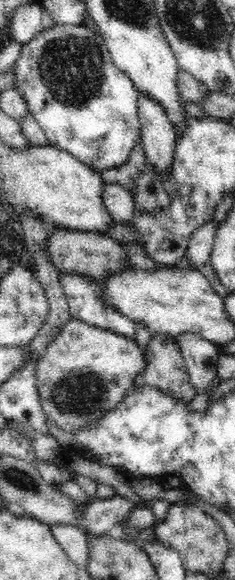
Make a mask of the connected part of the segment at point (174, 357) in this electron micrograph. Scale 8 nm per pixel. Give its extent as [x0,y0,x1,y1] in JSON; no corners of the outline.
[134,335,196,401]

